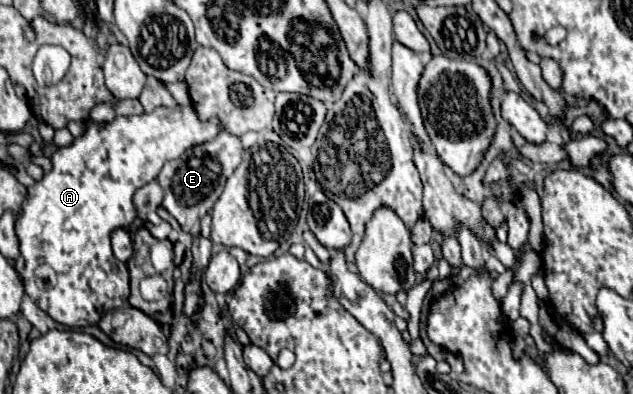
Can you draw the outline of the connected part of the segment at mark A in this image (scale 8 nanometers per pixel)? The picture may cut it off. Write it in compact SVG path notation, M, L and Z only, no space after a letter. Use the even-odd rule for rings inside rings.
M192 106L176 108L156 108L150 114L138 116L116 116L112 122L98 124L86 120L86 130L82 136L74 138L70 146L62 146L52 156L52 172L44 174L32 188L22 206L22 214L16 218L16 234L20 238L20 258L16 260L16 272L24 280L24 290L32 302L44 310L56 322L68 328L96 326L104 312L116 310L128 302L130 296L130 276L126 264L114 258L110 248L110 234L118 228L128 228L138 212L132 196L138 188L152 182L166 160L180 158L186 148L194 144L208 142L222 132L218 120L200 122Z

